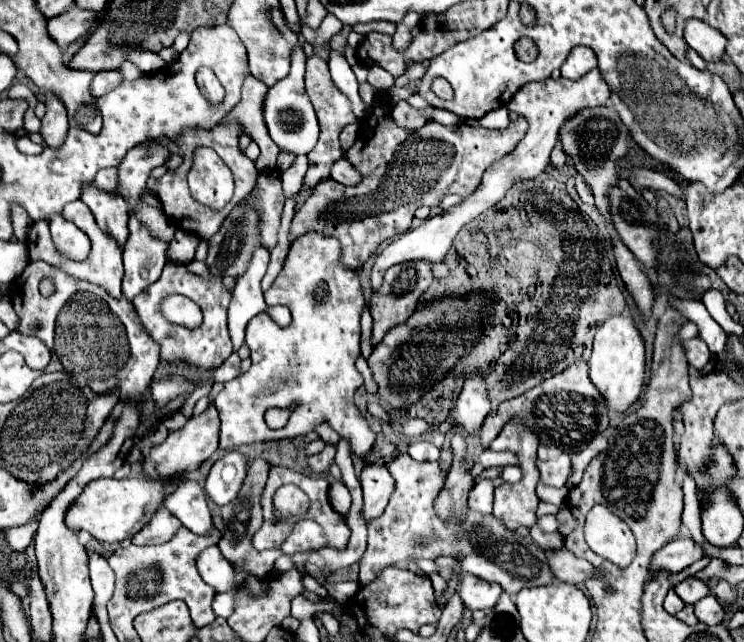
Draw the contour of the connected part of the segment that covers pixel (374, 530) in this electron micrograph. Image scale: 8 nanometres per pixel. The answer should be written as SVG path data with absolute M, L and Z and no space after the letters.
M397 455L389 463L389 471L395 471L395 491L383 515L367 521L369 543L359 561L361 583L369 583L375 577L375 571L387 565L413 559L437 559L441 555L453 559L459 555L465 573L485 581L495 581L511 595L517 595L523 587L539 587L553 581L545 553L533 543L533 539L521 537L517 531L503 527L493 515L479 515L467 509L467 519L463 519L463 523L451 523L451 519L443 521L435 515L433 503L445 483L439 463L419 463L409 455Z

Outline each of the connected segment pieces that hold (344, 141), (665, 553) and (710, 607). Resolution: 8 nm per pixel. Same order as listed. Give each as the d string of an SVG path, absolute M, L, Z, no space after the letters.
M353 123L353 125L347 125L345 131L341 133L341 147L343 147L344 151L347 151L349 147L355 143L357 139L357 129L359 129L359 125Z
M679 537L679 539L673 539L671 543L667 543L667 547L661 547L653 555L649 571L657 573L663 569L663 571L675 575L675 573L681 573L691 563L699 561L703 555L705 555L705 551L699 543L695 543L693 539L687 539L687 537Z
M707 595L707 597L703 597L701 601L695 603L695 615L701 623L717 625L717 623L723 621L725 609L721 607L721 603L713 595Z

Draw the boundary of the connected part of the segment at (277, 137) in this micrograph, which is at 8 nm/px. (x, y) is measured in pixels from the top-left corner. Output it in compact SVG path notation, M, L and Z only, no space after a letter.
M299 45L293 55L291 55L291 71L287 77L283 77L279 83L275 83L273 87L269 87L265 101L263 101L263 117L265 117L265 125L267 131L271 135L271 139L275 141L275 145L287 153L293 155L307 155L315 143L317 143L317 135L319 135L319 123L315 117L315 111L311 107L311 101L307 99L305 93L305 85L303 85L303 75L305 75L305 53L303 47Z

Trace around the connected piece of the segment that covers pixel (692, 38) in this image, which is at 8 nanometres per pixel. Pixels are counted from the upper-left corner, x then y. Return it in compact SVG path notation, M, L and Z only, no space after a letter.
M689 19L685 25L685 41L691 49L695 49L707 63L721 61L725 55L725 37L719 35L713 27L709 27L705 21Z

